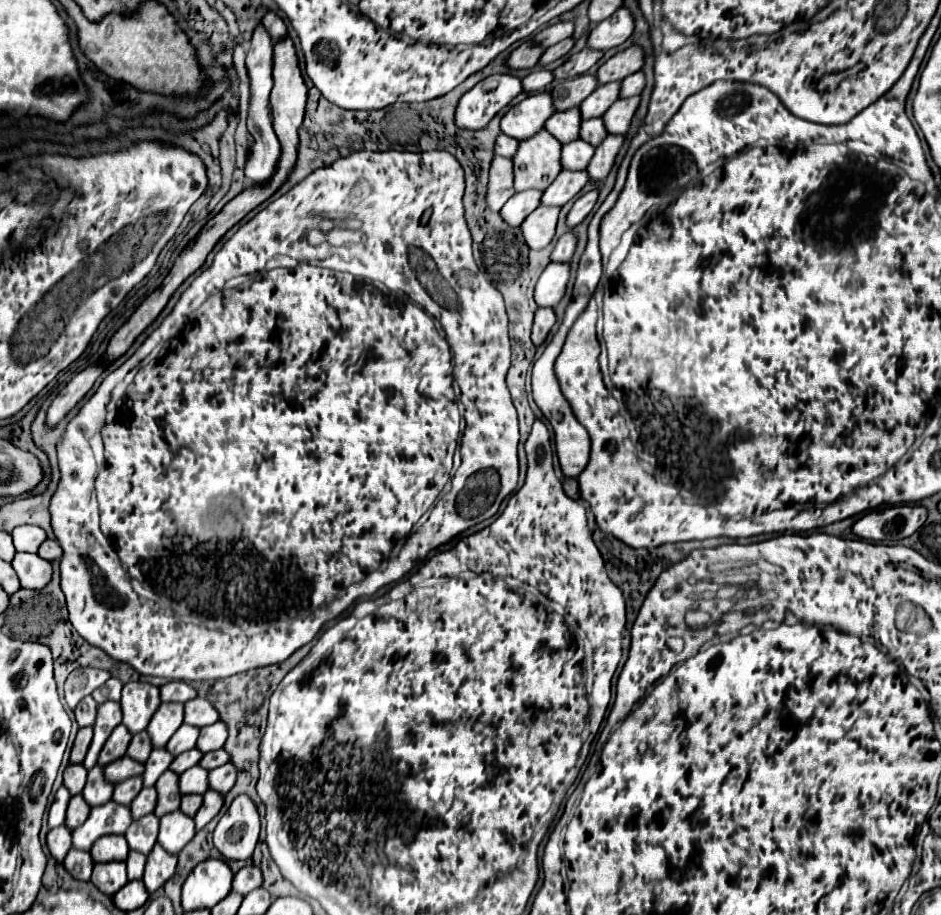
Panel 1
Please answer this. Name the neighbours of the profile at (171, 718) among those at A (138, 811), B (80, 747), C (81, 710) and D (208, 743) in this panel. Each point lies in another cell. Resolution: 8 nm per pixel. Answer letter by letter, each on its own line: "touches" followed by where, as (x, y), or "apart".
A: apart
B: apart
C: apart
D: apart

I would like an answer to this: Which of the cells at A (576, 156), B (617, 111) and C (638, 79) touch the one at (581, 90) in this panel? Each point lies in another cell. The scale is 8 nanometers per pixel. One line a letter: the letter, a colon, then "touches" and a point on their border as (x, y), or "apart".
A: apart
B: apart
C: apart

